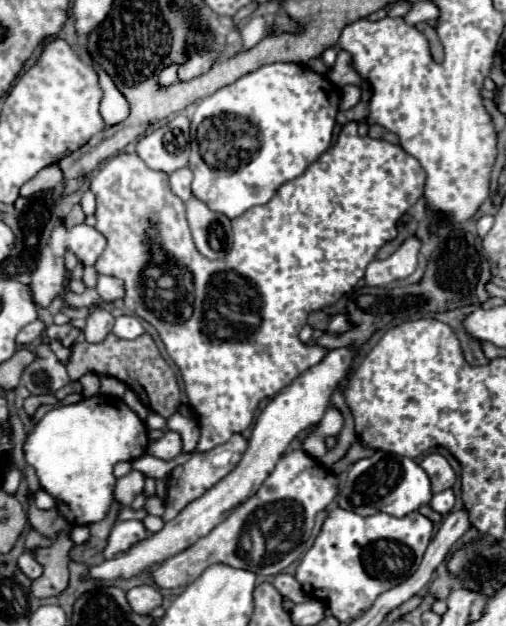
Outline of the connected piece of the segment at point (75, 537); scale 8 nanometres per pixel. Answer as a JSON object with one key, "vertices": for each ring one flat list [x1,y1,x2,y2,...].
{"vertices":[[77,525,77,527,73,527,73,531,71,531,71,541,73,541,73,545,85,545,85,543,89,541,89,537,91,537,91,533,89,533,89,529,83,527,83,525]]}

